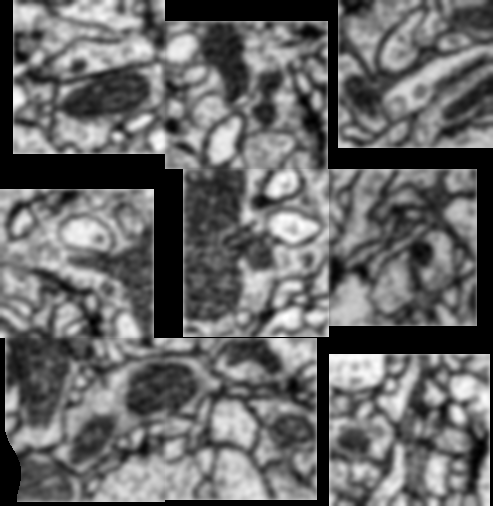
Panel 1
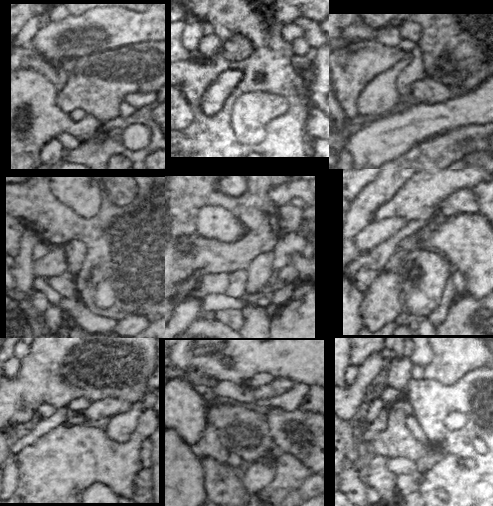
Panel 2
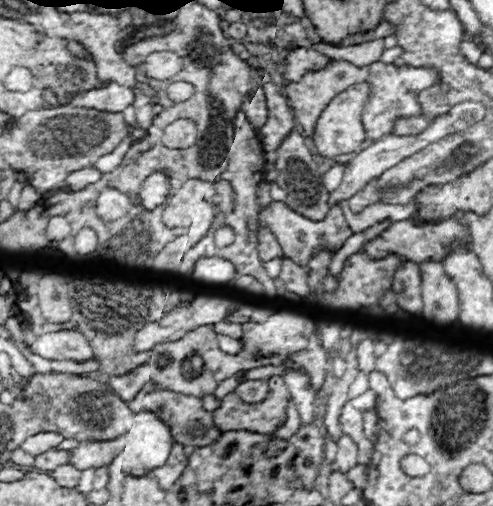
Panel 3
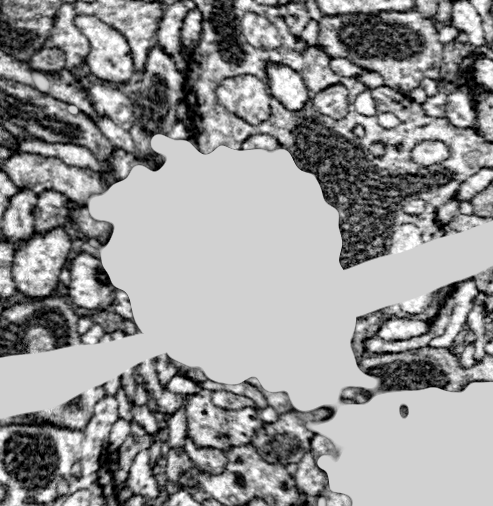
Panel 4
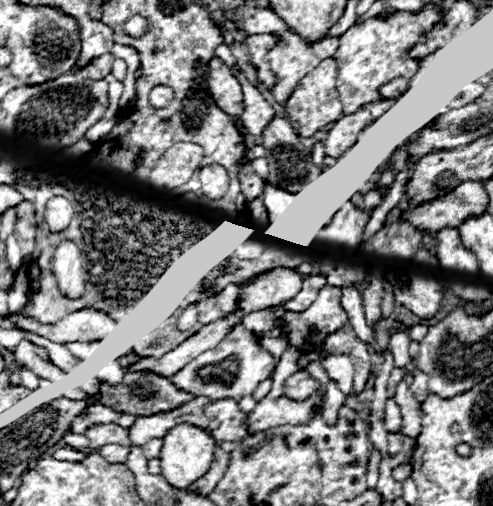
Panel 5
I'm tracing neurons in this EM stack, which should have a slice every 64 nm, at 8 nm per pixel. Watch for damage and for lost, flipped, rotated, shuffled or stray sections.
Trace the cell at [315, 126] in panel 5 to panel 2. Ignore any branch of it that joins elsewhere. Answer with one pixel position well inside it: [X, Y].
[380, 95]

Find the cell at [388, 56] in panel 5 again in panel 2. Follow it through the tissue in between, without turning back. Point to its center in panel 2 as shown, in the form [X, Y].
[415, 71]

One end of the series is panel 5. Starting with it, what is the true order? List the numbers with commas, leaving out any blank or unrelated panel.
5, 3, 4, 1, 2

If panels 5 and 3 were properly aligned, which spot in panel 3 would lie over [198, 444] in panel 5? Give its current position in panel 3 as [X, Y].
[155, 441]

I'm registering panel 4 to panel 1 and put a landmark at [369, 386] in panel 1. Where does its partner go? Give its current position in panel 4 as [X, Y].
[193, 382]

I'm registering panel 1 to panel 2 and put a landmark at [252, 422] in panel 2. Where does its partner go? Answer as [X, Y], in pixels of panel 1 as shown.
[305, 416]

